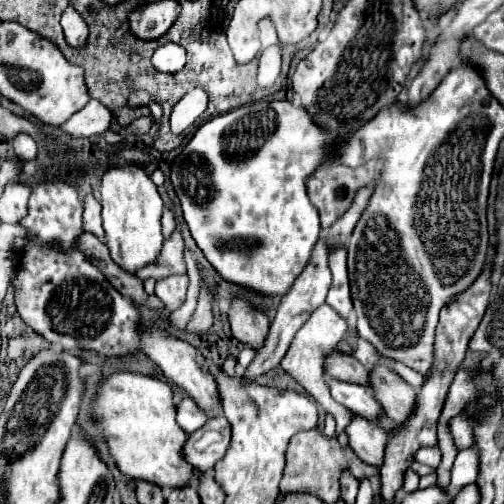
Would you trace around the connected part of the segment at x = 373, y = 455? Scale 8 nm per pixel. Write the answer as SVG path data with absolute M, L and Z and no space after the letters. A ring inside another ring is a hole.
M353 418L353 422L345 428L349 436L349 446L355 450L355 454L369 462L371 466L383 466L385 460L385 438L387 432L371 422L365 422L365 418Z

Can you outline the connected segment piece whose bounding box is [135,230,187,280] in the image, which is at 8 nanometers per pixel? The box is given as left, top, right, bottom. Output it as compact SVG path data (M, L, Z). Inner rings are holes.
M175 230L169 238L165 238L161 254L157 256L157 262L153 262L153 266L145 266L145 270L137 270L137 278L145 280L145 278L165 278L171 274L185 274L185 262L183 262L183 236L179 230Z

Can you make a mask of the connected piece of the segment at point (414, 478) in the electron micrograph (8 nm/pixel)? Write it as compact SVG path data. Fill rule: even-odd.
M407 470L405 472L405 484L403 484L403 488L401 488L401 492L399 492L399 500L405 496L405 494L409 494L409 492L415 492L419 488L419 476L413 472L413 470Z

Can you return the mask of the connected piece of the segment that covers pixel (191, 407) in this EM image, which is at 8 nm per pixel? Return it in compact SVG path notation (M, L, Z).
M185 398L177 404L177 422L189 434L199 430L201 426L205 426L207 420L209 420L209 416L197 406L197 402L193 402L193 398Z

